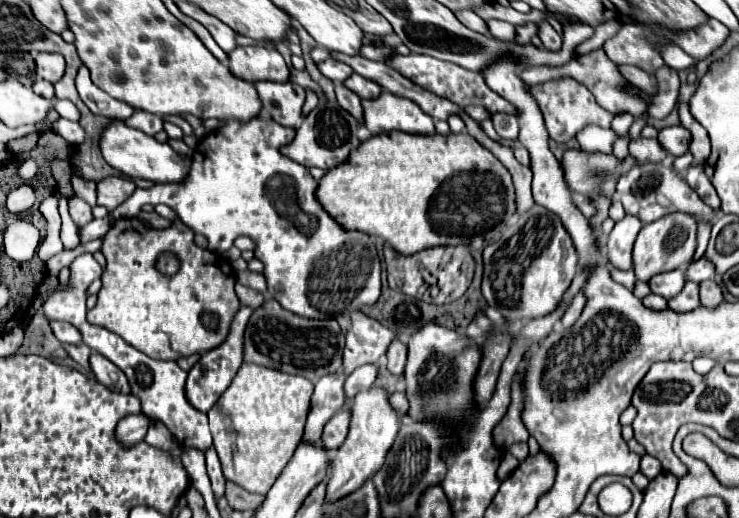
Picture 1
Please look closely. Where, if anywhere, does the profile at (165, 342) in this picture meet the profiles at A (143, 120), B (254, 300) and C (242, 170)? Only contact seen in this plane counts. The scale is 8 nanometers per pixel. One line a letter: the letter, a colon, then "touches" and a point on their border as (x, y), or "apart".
A: apart
B: touches (236, 294)
C: touches (186, 225)

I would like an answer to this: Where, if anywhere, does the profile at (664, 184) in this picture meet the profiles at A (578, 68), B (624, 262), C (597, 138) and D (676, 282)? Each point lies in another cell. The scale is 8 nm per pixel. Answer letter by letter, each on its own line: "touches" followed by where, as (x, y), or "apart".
A: apart
B: touches (635, 216)
C: apart
D: apart

